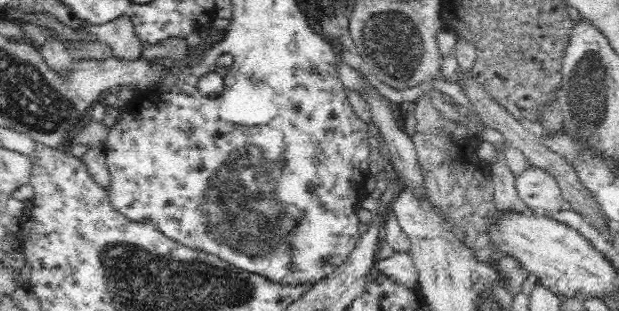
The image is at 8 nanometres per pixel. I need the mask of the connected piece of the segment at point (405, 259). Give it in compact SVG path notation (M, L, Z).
M394 252L385 259L377 259L376 264L382 274L405 284L408 288L419 287L419 272L409 252Z

